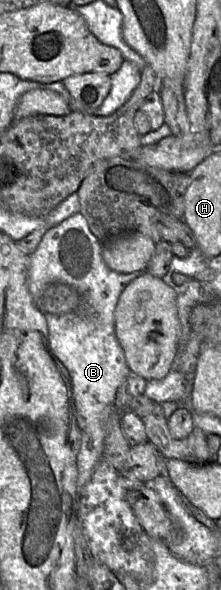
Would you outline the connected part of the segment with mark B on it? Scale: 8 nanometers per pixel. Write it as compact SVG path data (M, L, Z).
M80 213L49 228L28 258L28 288L36 303L46 287L56 282L75 287L90 303L89 309L75 313L45 314L52 352L70 380L81 433L77 494L89 482L102 459L106 420L114 409L118 388L132 374L115 335L114 311L124 288L142 273L122 274L108 268L102 258L102 243L90 231Z

